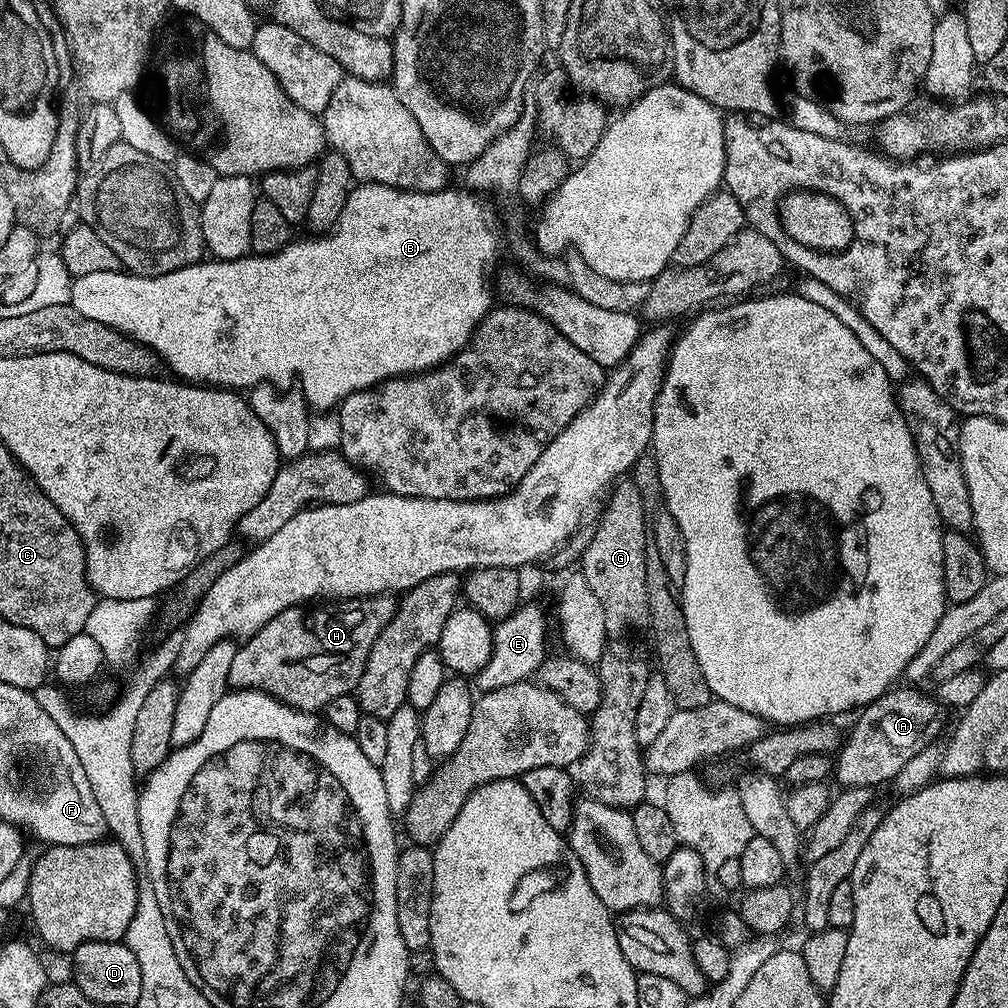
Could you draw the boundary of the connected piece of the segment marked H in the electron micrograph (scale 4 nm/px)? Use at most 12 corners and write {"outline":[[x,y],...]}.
{"outline":[[385,594],[297,606],[237,647],[229,685],[313,714],[355,693]]}

